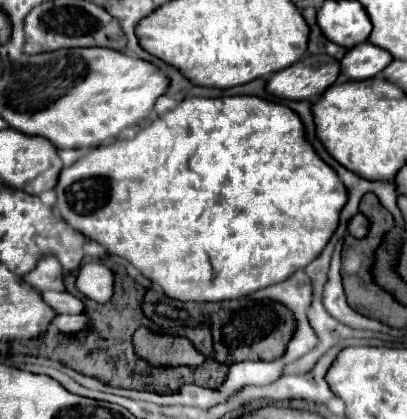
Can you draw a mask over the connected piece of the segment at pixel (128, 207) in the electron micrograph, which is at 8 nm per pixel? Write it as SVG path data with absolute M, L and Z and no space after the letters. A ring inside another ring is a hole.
M224 96L224 98L188 98L174 110L154 120L148 128L140 130L136 138L114 142L110 146L98 146L88 156L80 158L70 168L60 172L60 184L56 188L58 202L56 214L62 216L72 228L102 244L110 254L132 262L156 288L160 286L168 298L182 302L224 302L250 296L252 292L286 280L296 270L304 270L330 242L338 224L340 212L348 202L348 190L344 188L338 174L322 162L306 140L304 124L300 116L284 104L264 100L258 96Z

